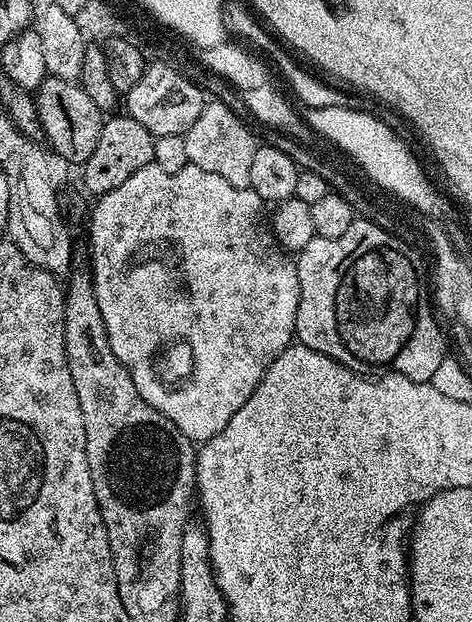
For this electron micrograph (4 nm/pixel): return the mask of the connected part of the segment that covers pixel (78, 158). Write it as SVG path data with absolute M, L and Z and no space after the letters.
M48 76L41 82L34 97L43 135L46 143L51 143L50 151L55 151L61 159L75 166L83 165L97 147L97 138L101 138L105 113L93 104L80 83L65 78Z

